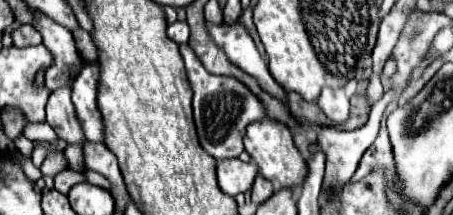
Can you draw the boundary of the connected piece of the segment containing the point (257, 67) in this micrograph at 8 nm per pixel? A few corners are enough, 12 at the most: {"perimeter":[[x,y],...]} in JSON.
{"perimeter":[[206,23],[212,39],[264,91],[284,101],[242,23]]}

